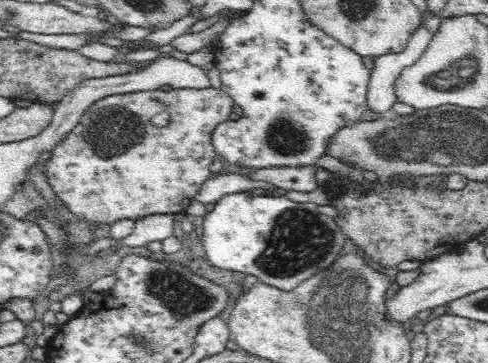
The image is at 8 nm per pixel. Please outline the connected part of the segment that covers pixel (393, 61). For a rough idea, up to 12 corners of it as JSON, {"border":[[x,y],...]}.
{"border":[[423,24],[401,52],[375,56],[367,108],[376,116],[399,101],[393,80],[423,54],[433,33]]}

